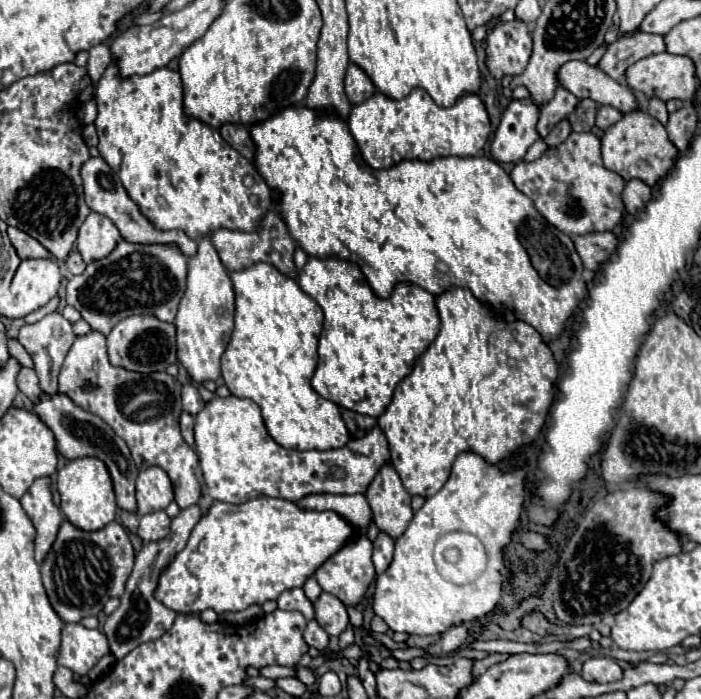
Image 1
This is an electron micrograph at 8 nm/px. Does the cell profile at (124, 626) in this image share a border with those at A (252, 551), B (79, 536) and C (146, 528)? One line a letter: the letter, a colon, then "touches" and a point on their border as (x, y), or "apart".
A: touches (169, 564)
B: touches (128, 577)
C: touches (164, 537)

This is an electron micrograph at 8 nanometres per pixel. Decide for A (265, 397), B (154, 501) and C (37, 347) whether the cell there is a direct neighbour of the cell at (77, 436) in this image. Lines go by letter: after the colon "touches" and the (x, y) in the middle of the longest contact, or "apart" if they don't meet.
A: apart
B: touches (134, 492)
C: touches (50, 395)

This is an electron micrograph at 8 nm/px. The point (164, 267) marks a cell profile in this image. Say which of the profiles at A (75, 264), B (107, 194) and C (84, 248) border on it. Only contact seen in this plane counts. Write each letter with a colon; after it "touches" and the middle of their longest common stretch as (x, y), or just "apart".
A: touches (81, 272)
B: touches (156, 244)
C: touches (107, 254)

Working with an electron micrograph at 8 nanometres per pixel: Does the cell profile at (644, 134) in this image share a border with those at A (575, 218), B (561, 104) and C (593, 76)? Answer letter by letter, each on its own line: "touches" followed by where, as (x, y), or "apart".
A: touches (605, 166)
B: apart
C: touches (630, 111)

